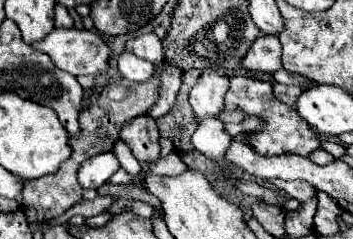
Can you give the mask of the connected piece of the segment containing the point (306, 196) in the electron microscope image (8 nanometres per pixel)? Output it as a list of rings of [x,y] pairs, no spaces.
[[[269,180],[275,188],[289,194],[289,198],[295,198],[299,202],[313,200],[317,196],[317,188],[309,186],[309,182],[285,182],[285,180]]]

